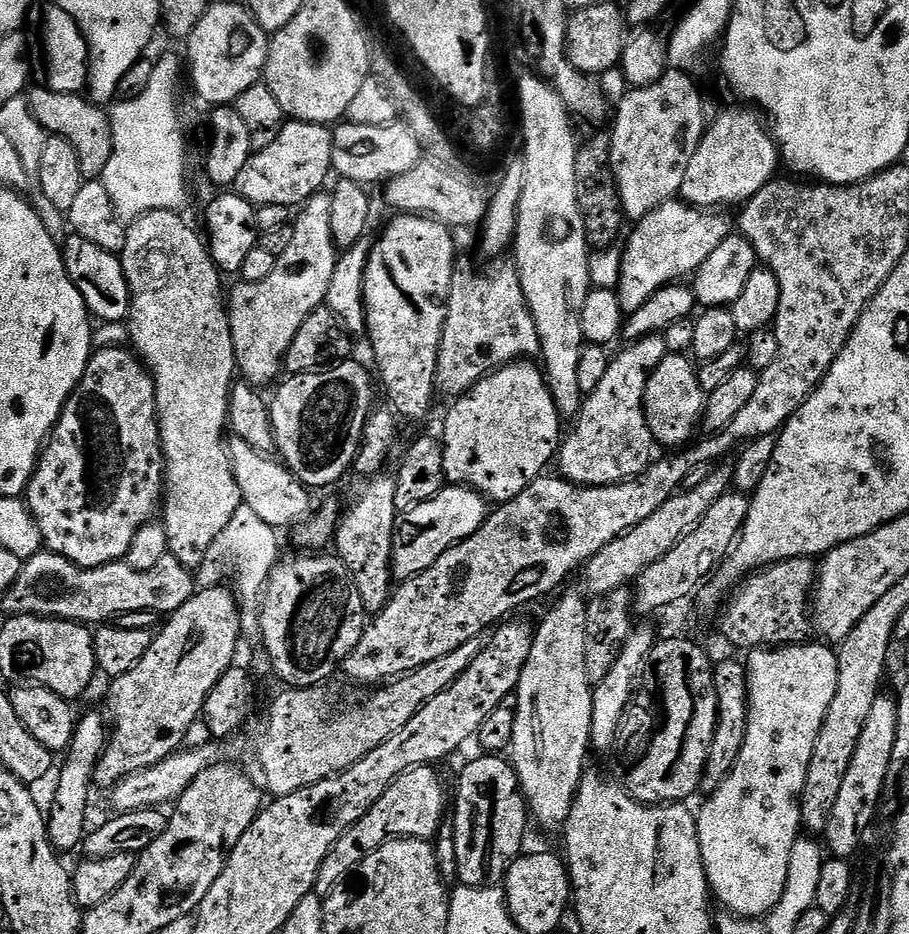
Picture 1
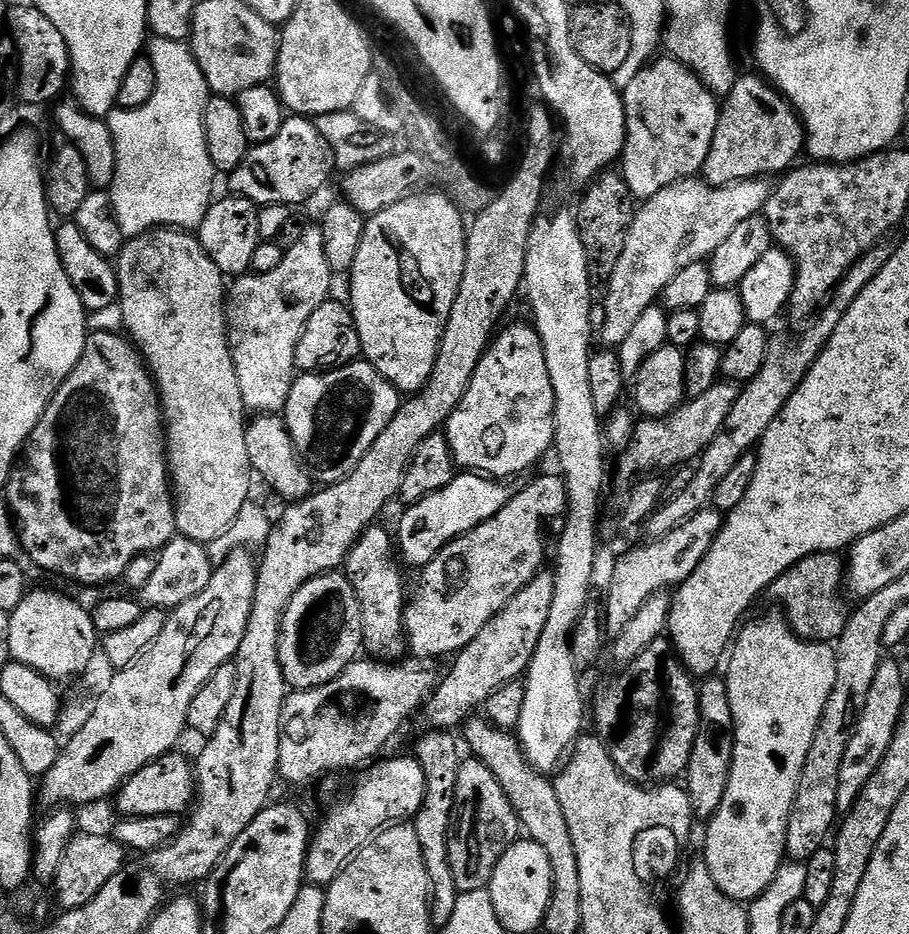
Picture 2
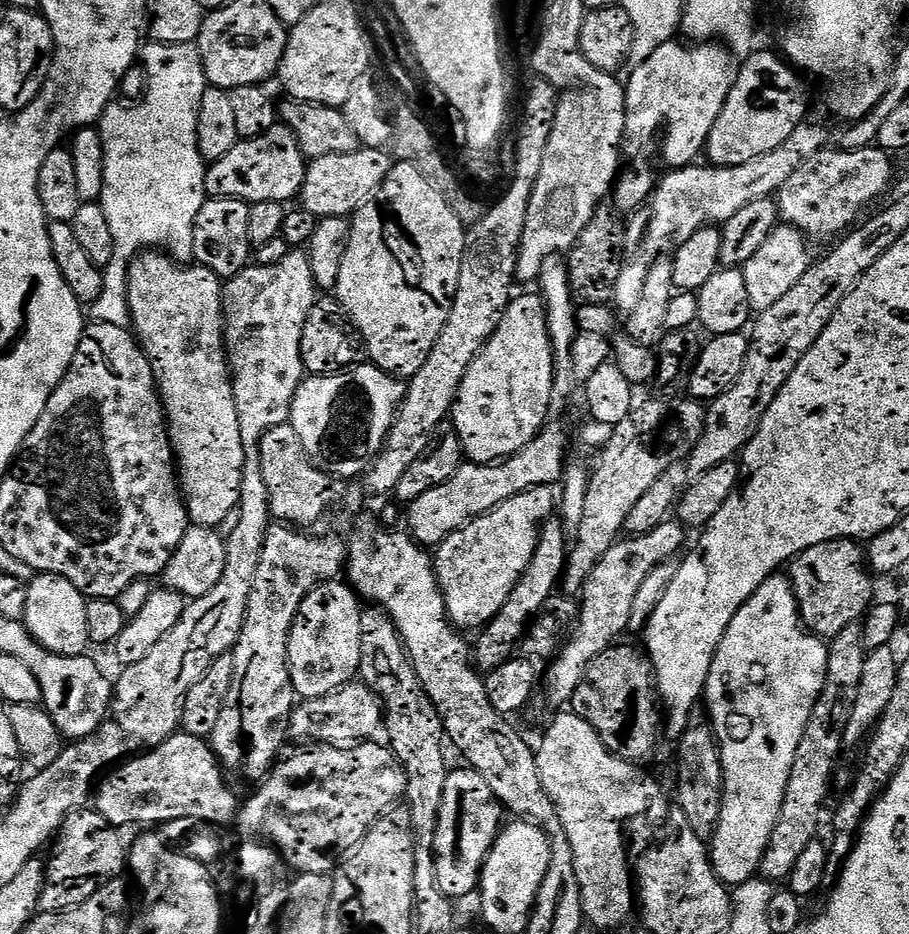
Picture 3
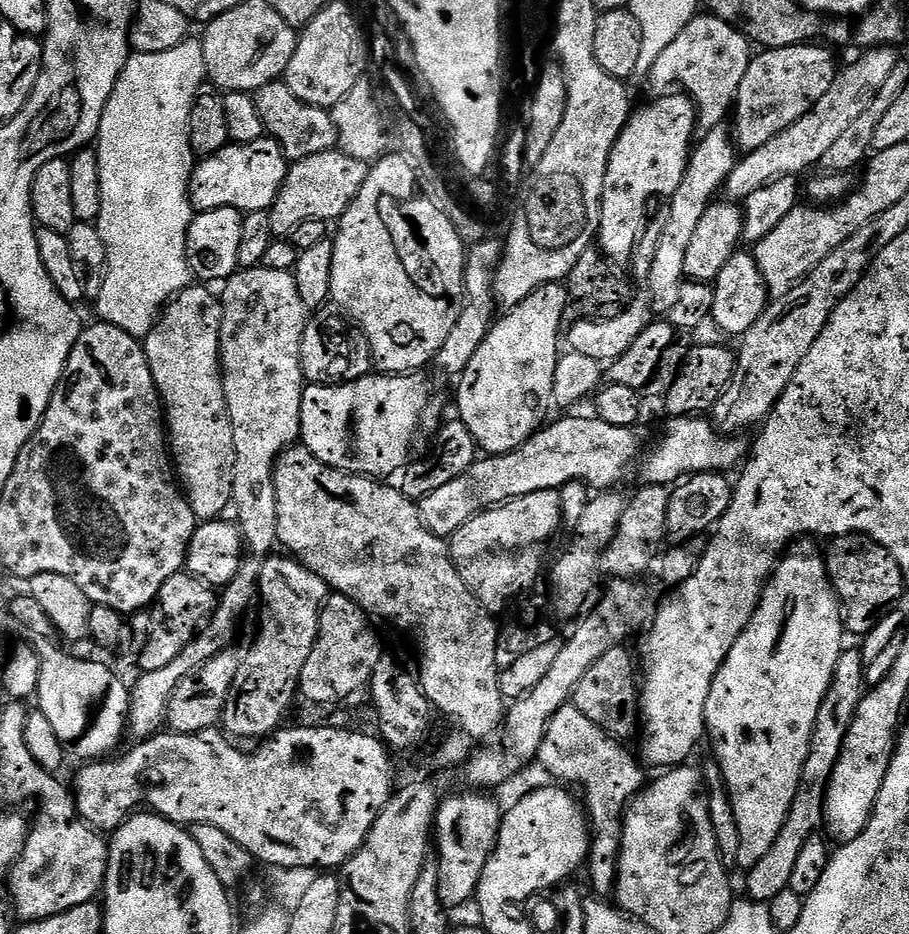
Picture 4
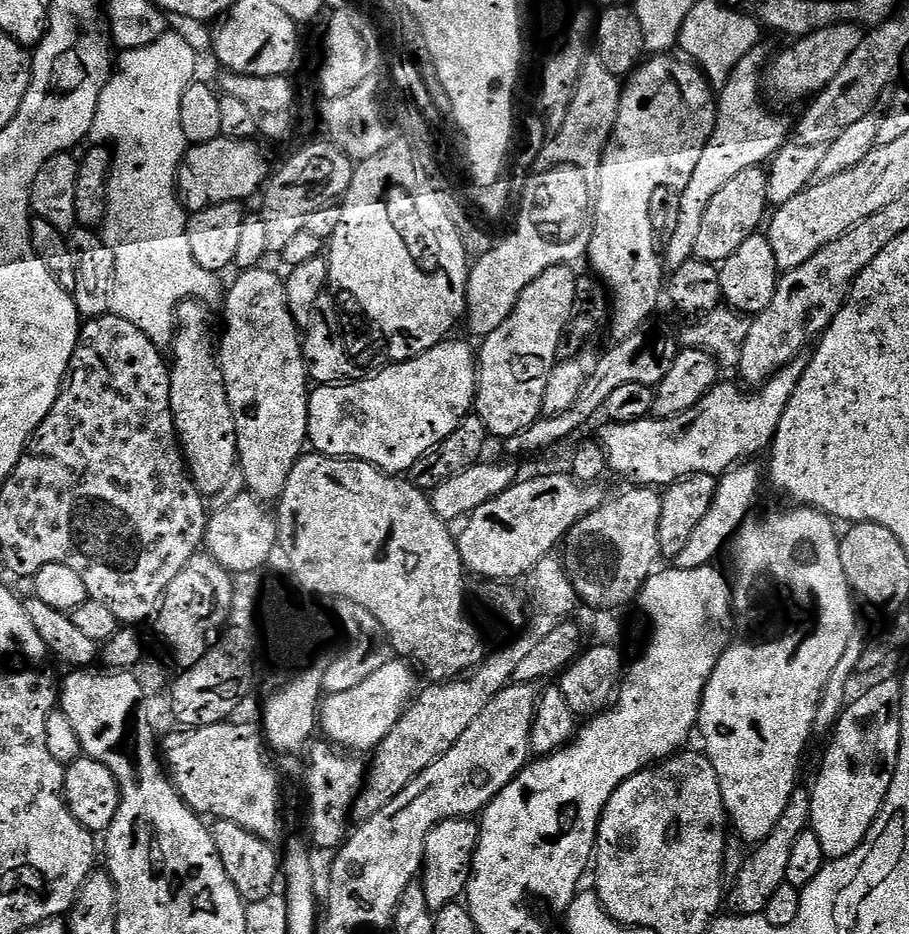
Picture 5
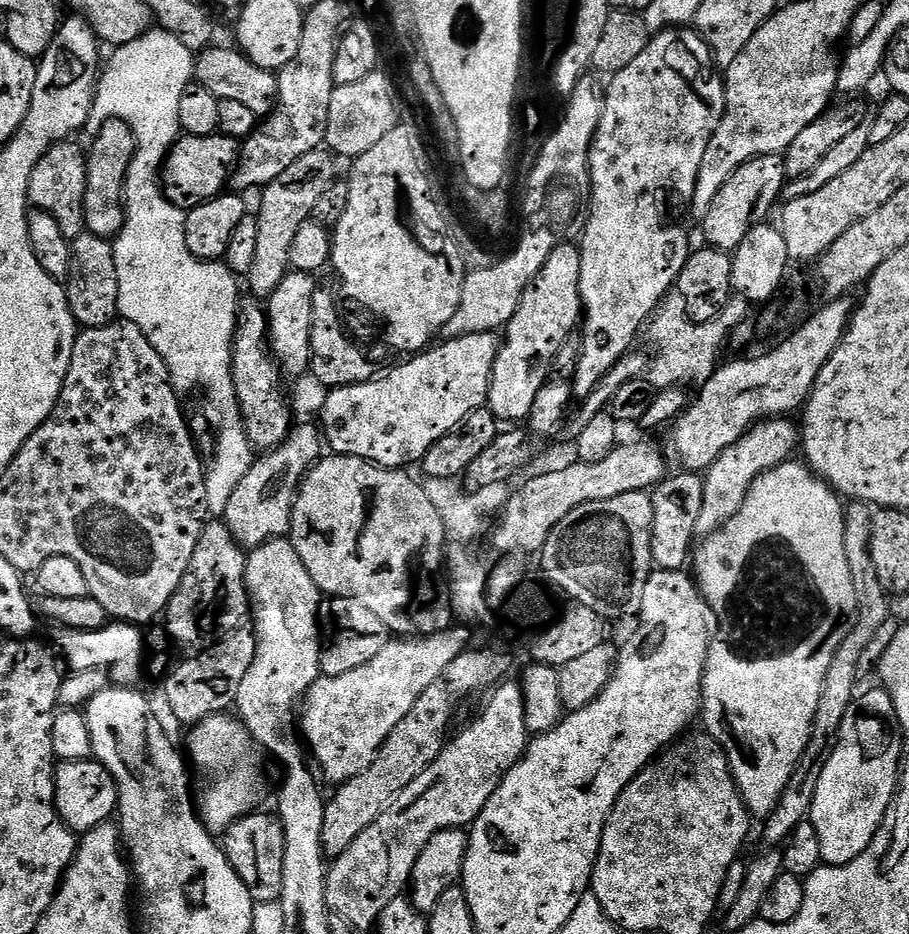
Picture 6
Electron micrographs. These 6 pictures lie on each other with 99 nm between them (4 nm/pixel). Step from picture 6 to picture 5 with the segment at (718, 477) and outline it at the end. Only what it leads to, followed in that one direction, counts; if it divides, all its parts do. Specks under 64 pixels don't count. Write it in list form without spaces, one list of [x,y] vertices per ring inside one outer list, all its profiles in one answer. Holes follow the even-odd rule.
[[[744,462],[735,468],[729,469],[723,476],[719,477],[716,484],[715,499],[710,504],[706,515],[690,534],[689,541],[680,554],[675,556],[675,567],[680,569],[698,569],[707,567],[713,560],[720,548],[733,539],[739,531],[741,524],[751,515],[751,508],[756,500],[760,488],[760,476],[762,480],[762,470],[754,465],[754,462]]]

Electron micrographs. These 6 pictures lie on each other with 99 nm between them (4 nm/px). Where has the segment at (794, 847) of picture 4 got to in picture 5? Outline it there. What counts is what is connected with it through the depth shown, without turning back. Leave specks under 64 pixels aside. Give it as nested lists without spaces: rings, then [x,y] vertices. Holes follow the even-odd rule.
[[[797,787],[796,793],[786,802],[786,810],[782,810],[782,818],[778,818],[778,826],[770,830],[766,839],[755,845],[748,852],[746,866],[742,866],[742,874],[738,874],[738,882],[731,885],[731,911],[741,916],[759,916],[766,910],[766,902],[776,891],[778,886],[786,882],[786,870],[790,867],[790,854],[794,851],[794,842],[798,834],[809,831],[812,823],[812,794],[807,787]]]

